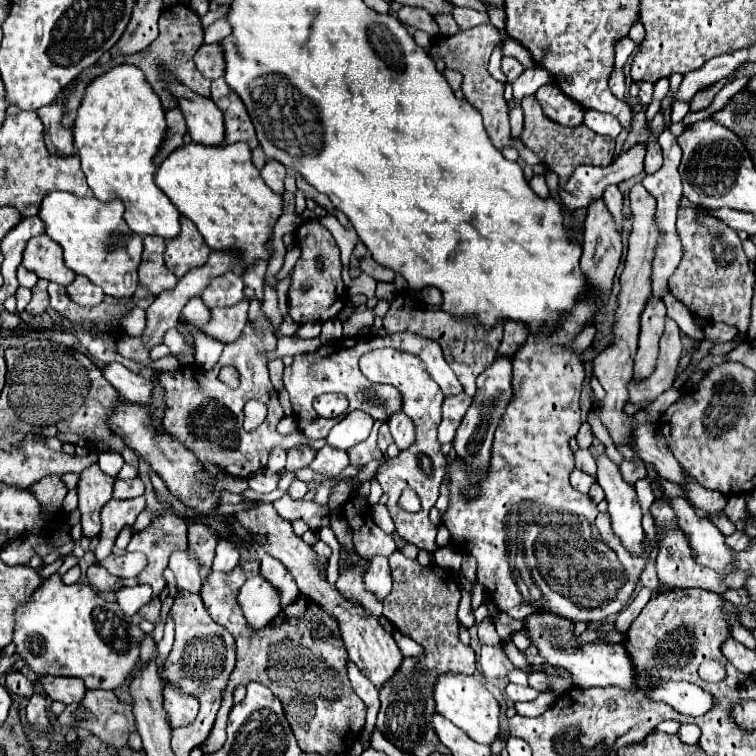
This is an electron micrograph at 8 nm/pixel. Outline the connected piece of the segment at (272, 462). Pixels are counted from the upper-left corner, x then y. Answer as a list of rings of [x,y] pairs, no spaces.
[[[283,448],[271,450],[267,469],[273,470],[273,472],[279,472],[279,470],[283,470],[283,468],[285,468],[285,450],[283,450]]]

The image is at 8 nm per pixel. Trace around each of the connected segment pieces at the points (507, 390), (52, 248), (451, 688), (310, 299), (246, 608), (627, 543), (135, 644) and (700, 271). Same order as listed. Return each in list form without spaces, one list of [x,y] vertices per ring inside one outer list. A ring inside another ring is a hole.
[[[497,356],[493,360],[493,364],[489,364],[477,378],[477,394],[473,396],[473,402],[471,402],[461,426],[457,428],[457,436],[453,440],[453,448],[455,448],[457,456],[461,456],[471,468],[485,470],[489,464],[493,432],[513,398],[511,378],[513,378],[513,374],[511,374],[511,358],[509,356]]]
[[[45,234],[35,236],[27,242],[27,248],[23,252],[23,266],[35,272],[39,278],[57,282],[61,286],[67,286],[69,282],[73,282],[73,276],[75,276],[75,272],[69,272],[69,268],[65,268],[61,246],[49,240],[49,236]]]
[[[445,672],[437,676],[435,688],[433,688],[433,700],[435,710],[451,720],[455,726],[459,726],[467,736],[481,744],[491,744],[499,734],[499,704],[493,698],[493,694],[475,678],[475,676],[463,676],[455,672]]]
[[[303,222],[295,230],[295,242],[301,248],[301,256],[291,274],[289,286],[289,316],[297,324],[315,322],[315,320],[331,320],[345,308],[345,286],[341,280],[341,258],[339,246],[331,232],[315,222]],[[301,284],[307,284],[309,290],[305,294],[299,292]]]
[[[258,561],[249,562],[248,565],[251,565],[253,571],[237,592],[237,602],[245,620],[249,622],[247,626],[251,630],[259,630],[279,614],[279,594],[267,580],[259,576]]]
[[[607,454],[597,456],[597,482],[605,490],[605,500],[609,502],[609,516],[611,516],[611,528],[615,536],[621,540],[621,544],[631,554],[643,554],[643,542],[645,542],[645,530],[641,526],[641,506],[635,494],[633,484],[627,484],[619,468],[609,460]]]
[[[53,574],[51,578],[43,580],[43,582],[39,584],[39,588],[35,588],[35,592],[31,594],[31,598],[29,598],[27,602],[23,602],[23,604],[17,604],[17,608],[15,608],[15,630],[13,630],[13,644],[15,644],[15,648],[17,648],[15,654],[19,654],[21,660],[23,660],[33,672],[37,672],[37,674],[77,676],[77,678],[83,678],[83,680],[85,680],[85,686],[87,686],[89,690],[91,690],[91,688],[103,688],[103,690],[117,690],[117,688],[121,688],[121,686],[133,676],[135,664],[137,664],[137,660],[139,660],[139,642],[141,642],[141,638],[143,638],[143,632],[137,628],[137,620],[135,620],[135,624],[131,624],[129,618],[125,620],[125,616],[123,616],[123,612],[121,612],[121,608],[119,608],[117,602],[107,602],[107,600],[103,600],[103,598],[101,598],[97,592],[93,592],[93,588],[87,586],[87,584],[71,584],[71,586],[65,586],[65,584],[61,582],[61,576],[59,576],[59,574]]]
[[[679,208],[677,234],[683,244],[683,258],[669,278],[669,292],[681,300],[691,314],[735,326],[741,334],[745,334],[751,320],[755,272],[747,264],[749,260],[737,232],[719,218],[701,220],[695,208]]]

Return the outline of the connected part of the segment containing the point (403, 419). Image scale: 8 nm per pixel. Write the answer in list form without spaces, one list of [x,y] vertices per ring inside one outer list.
[[[395,412],[389,416],[387,420],[391,436],[397,444],[399,450],[409,448],[409,442],[413,442],[413,422],[403,414],[403,412]]]

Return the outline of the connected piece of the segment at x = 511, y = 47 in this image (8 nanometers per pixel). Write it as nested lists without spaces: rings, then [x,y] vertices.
[[[507,38],[507,40],[505,40],[505,44],[503,44],[503,54],[505,54],[505,56],[515,56],[525,68],[535,66],[535,62],[531,60],[531,52],[529,52],[521,42],[517,42],[517,40],[513,40],[513,38]]]

